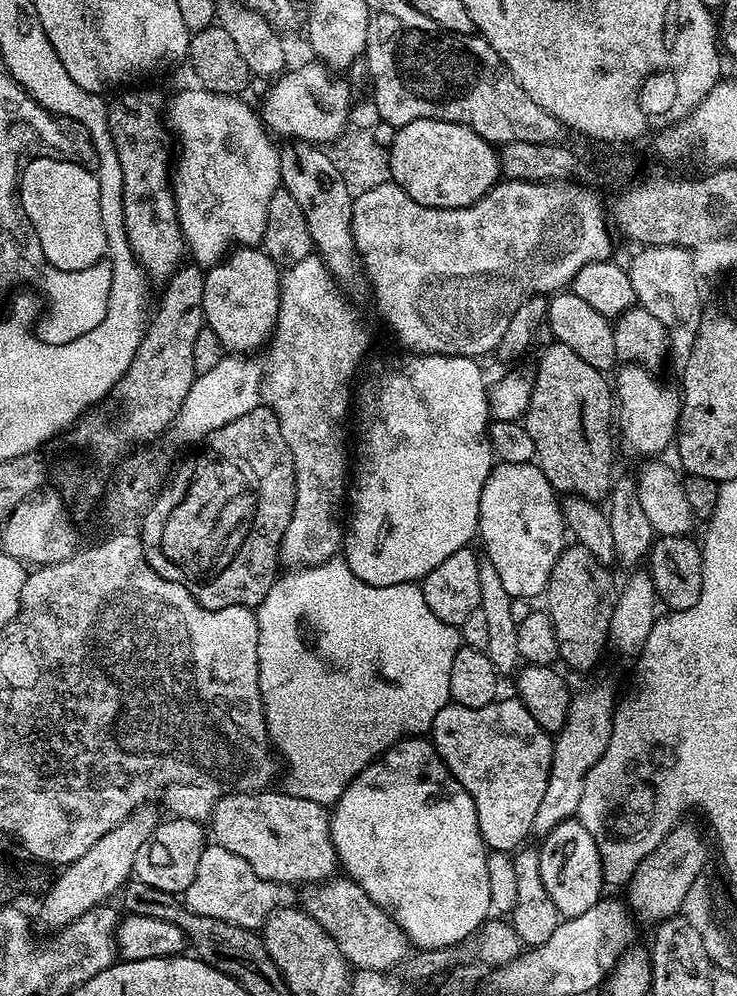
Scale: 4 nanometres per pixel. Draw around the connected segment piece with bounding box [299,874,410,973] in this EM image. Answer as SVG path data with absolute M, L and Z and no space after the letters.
M340 874L319 884L308 884L304 890L300 896L301 901L299 900L304 912L310 914L310 918L314 918L314 922L318 922L318 926L322 926L326 934L330 934L330 938L334 938L338 950L342 950L353 969L389 973L410 955L408 935L398 926L398 922L394 922L392 915L384 912L382 906L378 906L378 902L374 902L374 898L370 898L370 894L366 894L366 890L348 879L347 875Z

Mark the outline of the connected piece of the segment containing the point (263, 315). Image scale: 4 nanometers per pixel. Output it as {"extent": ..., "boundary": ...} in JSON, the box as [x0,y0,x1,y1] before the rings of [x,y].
{"extent":[202,246,281,354],"boundary":[[[256,246],[237,247],[219,264],[205,271],[202,290],[204,323],[218,334],[225,353],[252,354],[255,348],[263,349],[269,343],[280,313],[281,279],[278,265]]]}

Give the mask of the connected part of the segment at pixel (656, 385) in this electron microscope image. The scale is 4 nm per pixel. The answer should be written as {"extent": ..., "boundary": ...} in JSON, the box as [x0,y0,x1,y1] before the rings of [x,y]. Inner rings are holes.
{"extent":[614,363,682,458],"boundary":[[[625,363],[615,373],[614,380],[614,420],[618,432],[636,452],[645,452],[645,457],[652,458],[664,447],[671,445],[676,438],[676,424],[680,421],[682,396],[668,384],[663,384],[649,369]],[[624,367],[624,369],[622,369]],[[620,372],[620,373],[619,373]]]}

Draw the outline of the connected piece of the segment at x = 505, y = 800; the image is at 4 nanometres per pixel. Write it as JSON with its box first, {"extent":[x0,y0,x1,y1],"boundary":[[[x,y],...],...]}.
{"extent":[430,698,554,854],"boundary":[[[497,698],[481,708],[449,702],[442,710],[438,710],[430,729],[430,739],[436,747],[437,754],[474,802],[478,826],[485,845],[493,852],[509,854],[515,853],[532,832],[534,814],[538,814],[538,806],[542,802],[542,797],[546,795],[546,782],[550,782],[554,743],[549,732],[538,726],[530,710],[526,710],[526,706],[521,704],[519,699],[511,699]]]}

